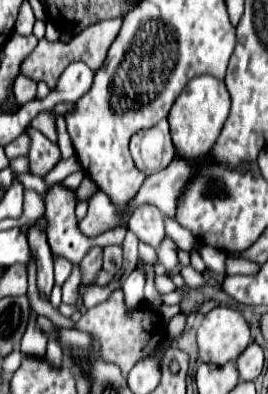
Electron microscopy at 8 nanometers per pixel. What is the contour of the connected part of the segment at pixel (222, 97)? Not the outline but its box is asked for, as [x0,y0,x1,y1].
[169,76,231,158]

